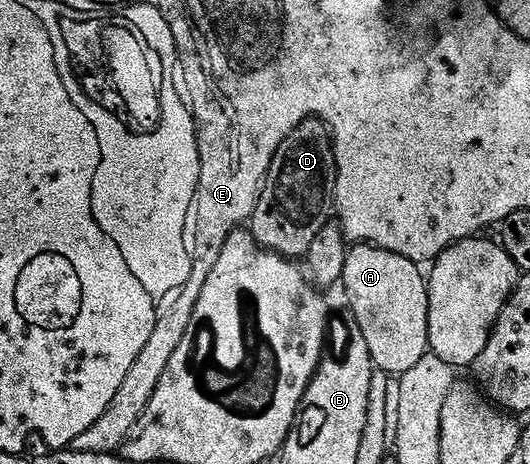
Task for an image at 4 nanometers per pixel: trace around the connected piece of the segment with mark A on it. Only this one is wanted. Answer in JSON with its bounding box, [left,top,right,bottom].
[340,243,429,377]

